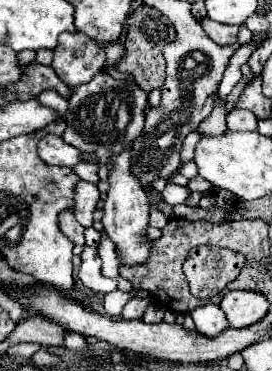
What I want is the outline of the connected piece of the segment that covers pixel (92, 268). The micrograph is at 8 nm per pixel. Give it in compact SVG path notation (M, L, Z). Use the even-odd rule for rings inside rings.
M83 246L81 268L77 278L83 282L85 288L97 294L107 294L111 290L117 290L117 280L101 276L101 260L97 254L97 246Z

